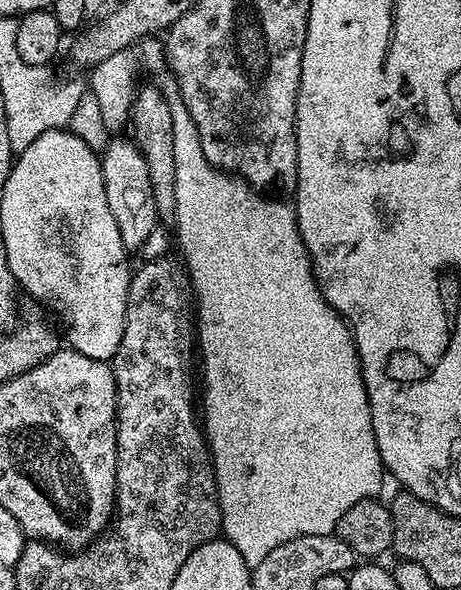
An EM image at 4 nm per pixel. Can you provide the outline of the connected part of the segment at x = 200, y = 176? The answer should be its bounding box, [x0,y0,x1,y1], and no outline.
[89,37,384,568]

